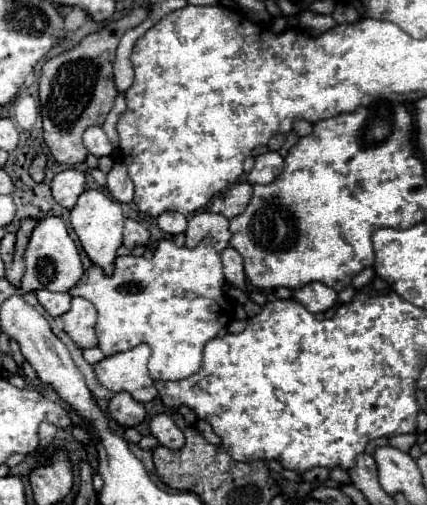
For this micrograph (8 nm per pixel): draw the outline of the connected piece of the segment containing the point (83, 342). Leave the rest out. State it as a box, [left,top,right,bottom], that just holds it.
[61,297,97,349]

